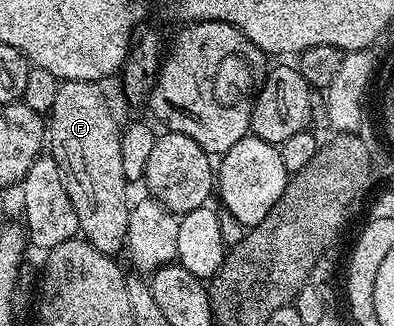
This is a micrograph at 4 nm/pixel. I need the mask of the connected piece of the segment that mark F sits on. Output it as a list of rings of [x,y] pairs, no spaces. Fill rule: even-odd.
[[[60,82],[57,98],[53,100],[53,109],[49,113],[49,154],[55,158],[63,174],[65,189],[69,193],[69,201],[73,201],[82,238],[89,240],[95,249],[114,256],[126,246],[131,203],[127,201],[129,184],[121,169],[121,123],[115,120],[106,97],[99,89],[99,83]]]

